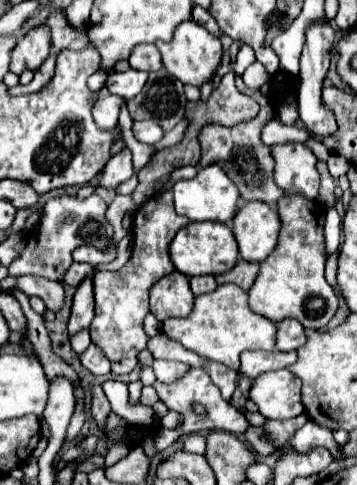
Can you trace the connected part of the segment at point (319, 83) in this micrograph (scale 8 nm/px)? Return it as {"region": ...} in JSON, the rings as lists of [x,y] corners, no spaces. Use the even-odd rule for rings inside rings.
{"region":[[[312,25],[306,33],[306,45],[302,51],[302,59],[300,59],[300,87],[298,87],[298,113],[300,113],[300,121],[306,125],[306,131],[310,133],[312,139],[318,137],[328,137],[330,133],[336,133],[338,125],[334,119],[334,113],[324,107],[322,101],[322,87],[324,87],[324,79],[330,67],[330,49],[334,45],[334,29],[330,25]]]}

